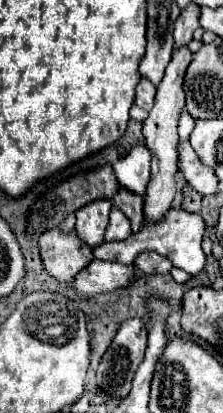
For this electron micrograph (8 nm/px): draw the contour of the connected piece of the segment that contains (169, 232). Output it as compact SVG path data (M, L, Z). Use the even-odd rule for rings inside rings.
M170 208L170 212L164 214L164 218L160 218L158 222L146 224L138 234L130 234L126 240L122 242L110 242L110 244L102 244L94 250L94 258L98 260L112 260L112 262L120 262L120 264L132 264L136 254L144 252L144 250L152 250L158 252L166 258L170 258L172 266L196 276L202 268L204 268L204 252L202 252L202 236L204 236L204 222L198 214L186 212L182 208Z

